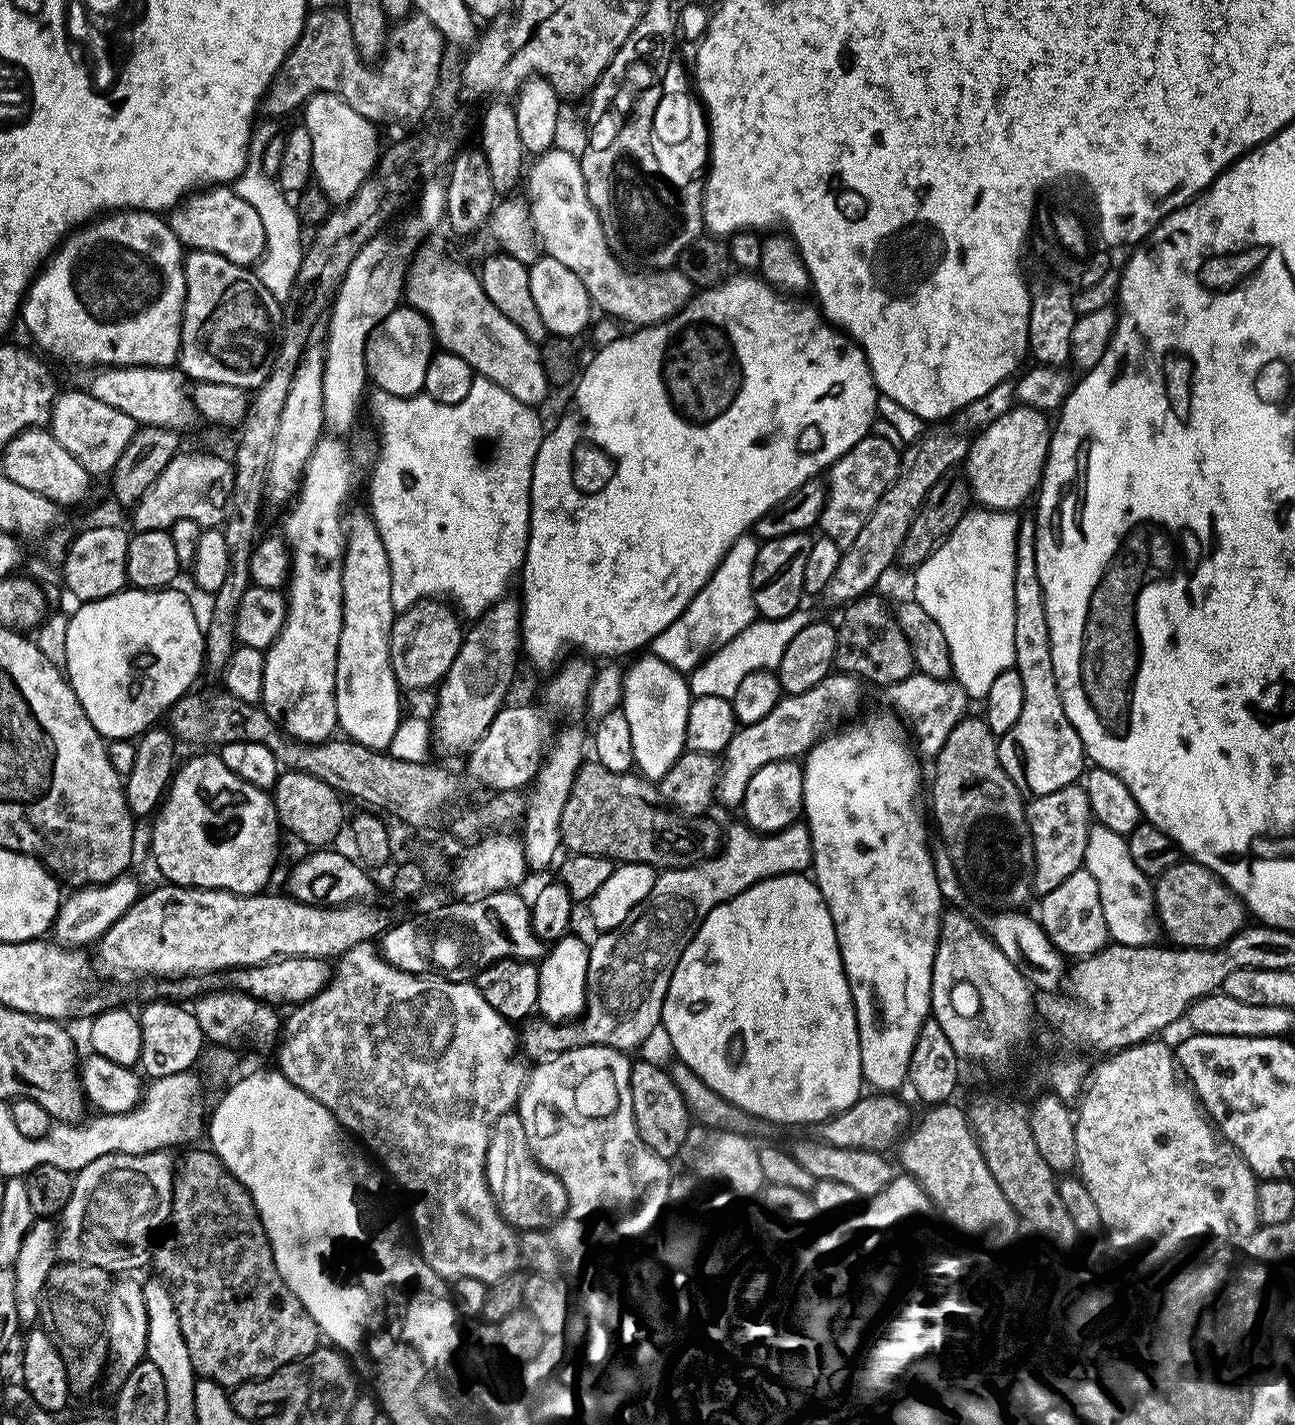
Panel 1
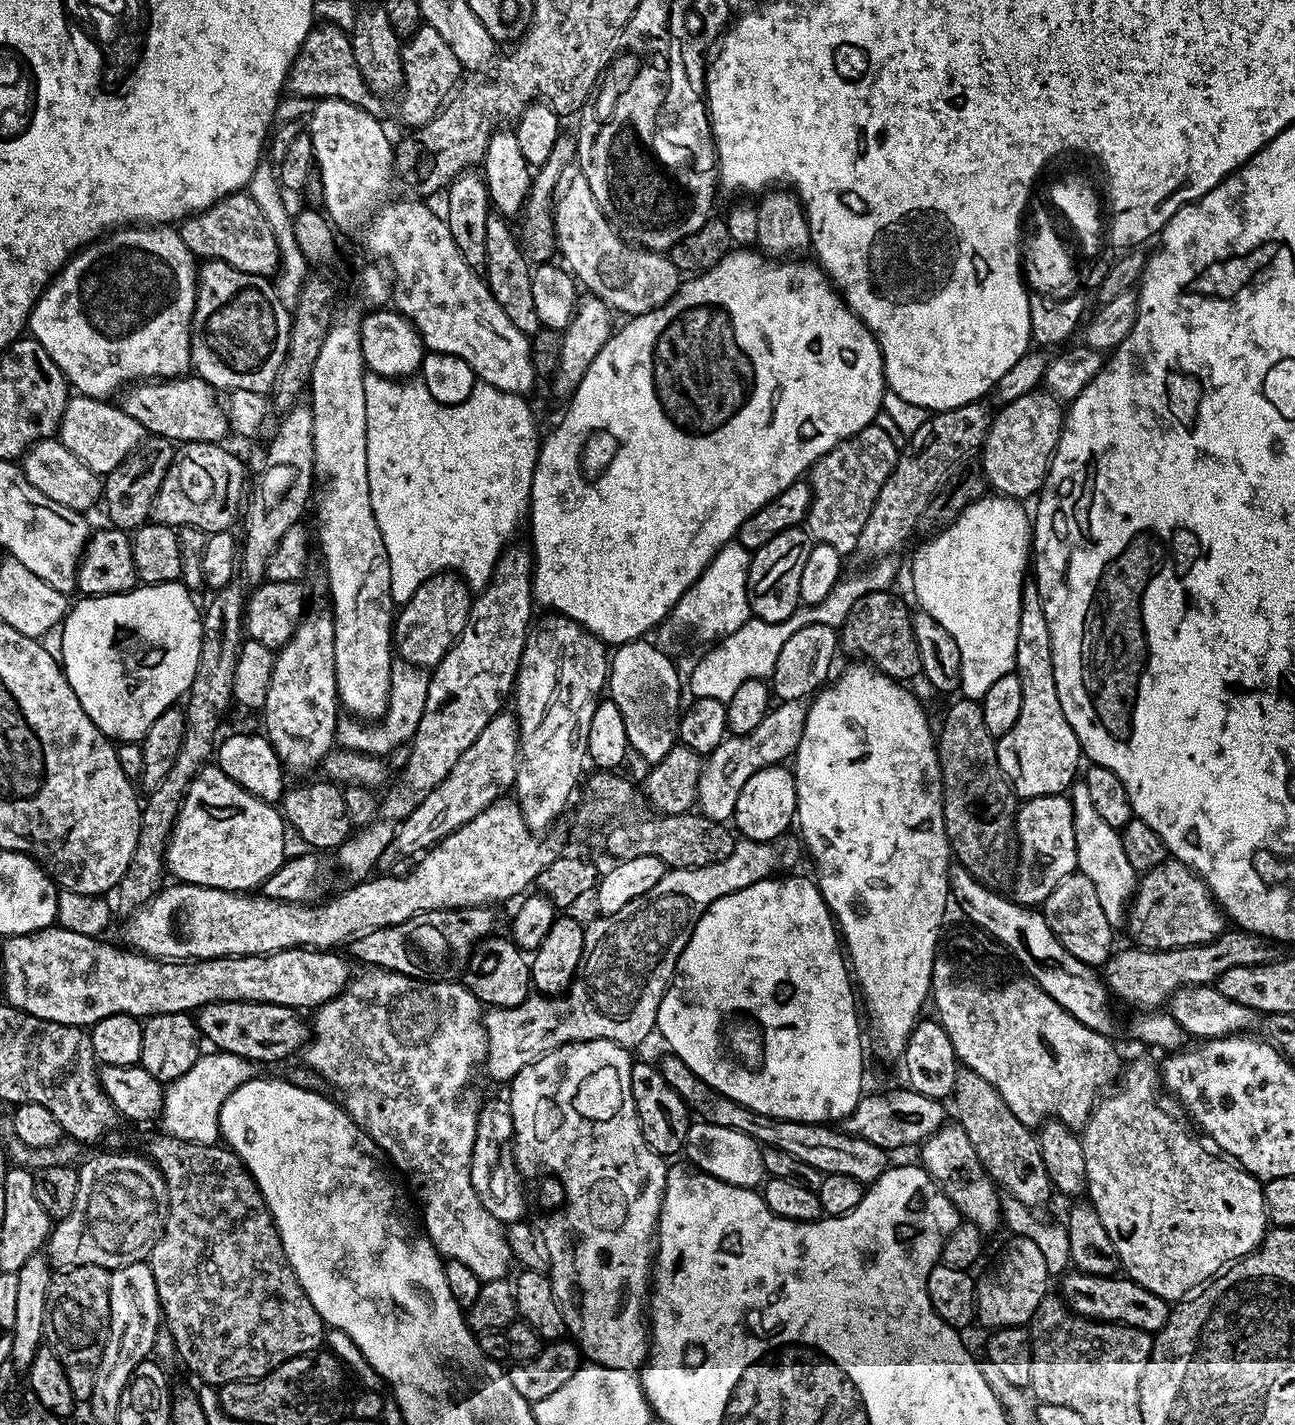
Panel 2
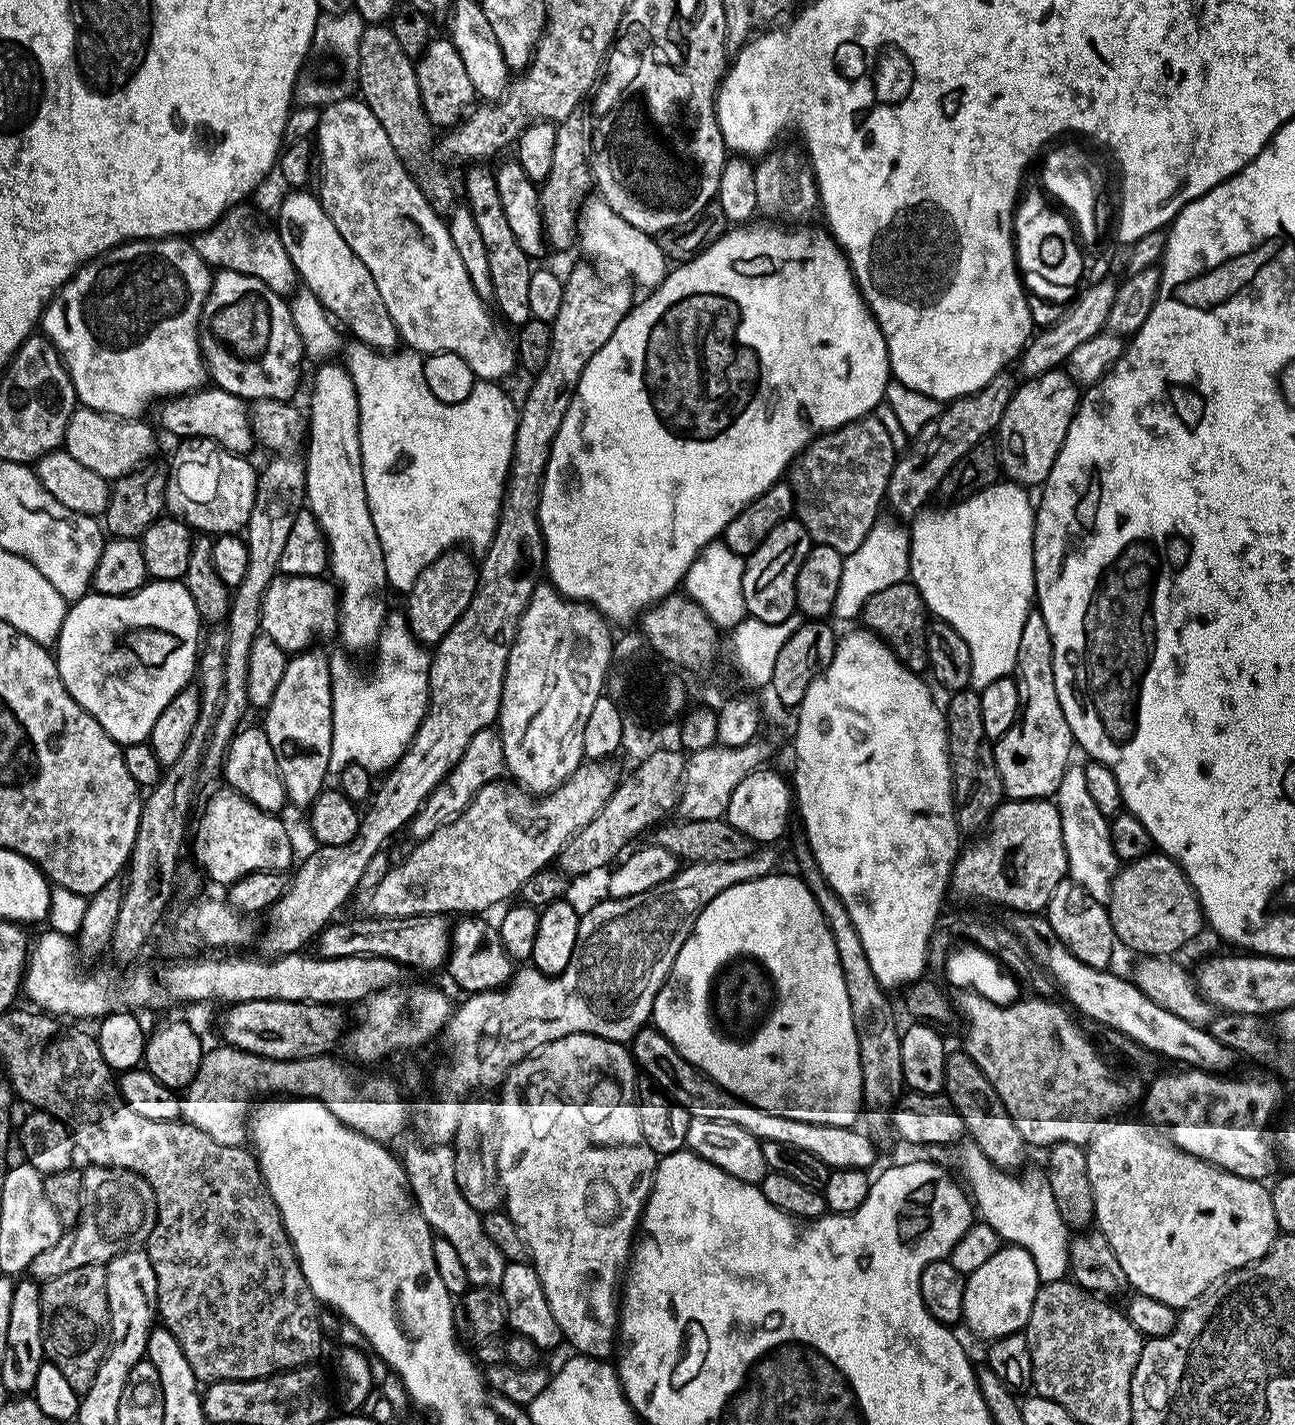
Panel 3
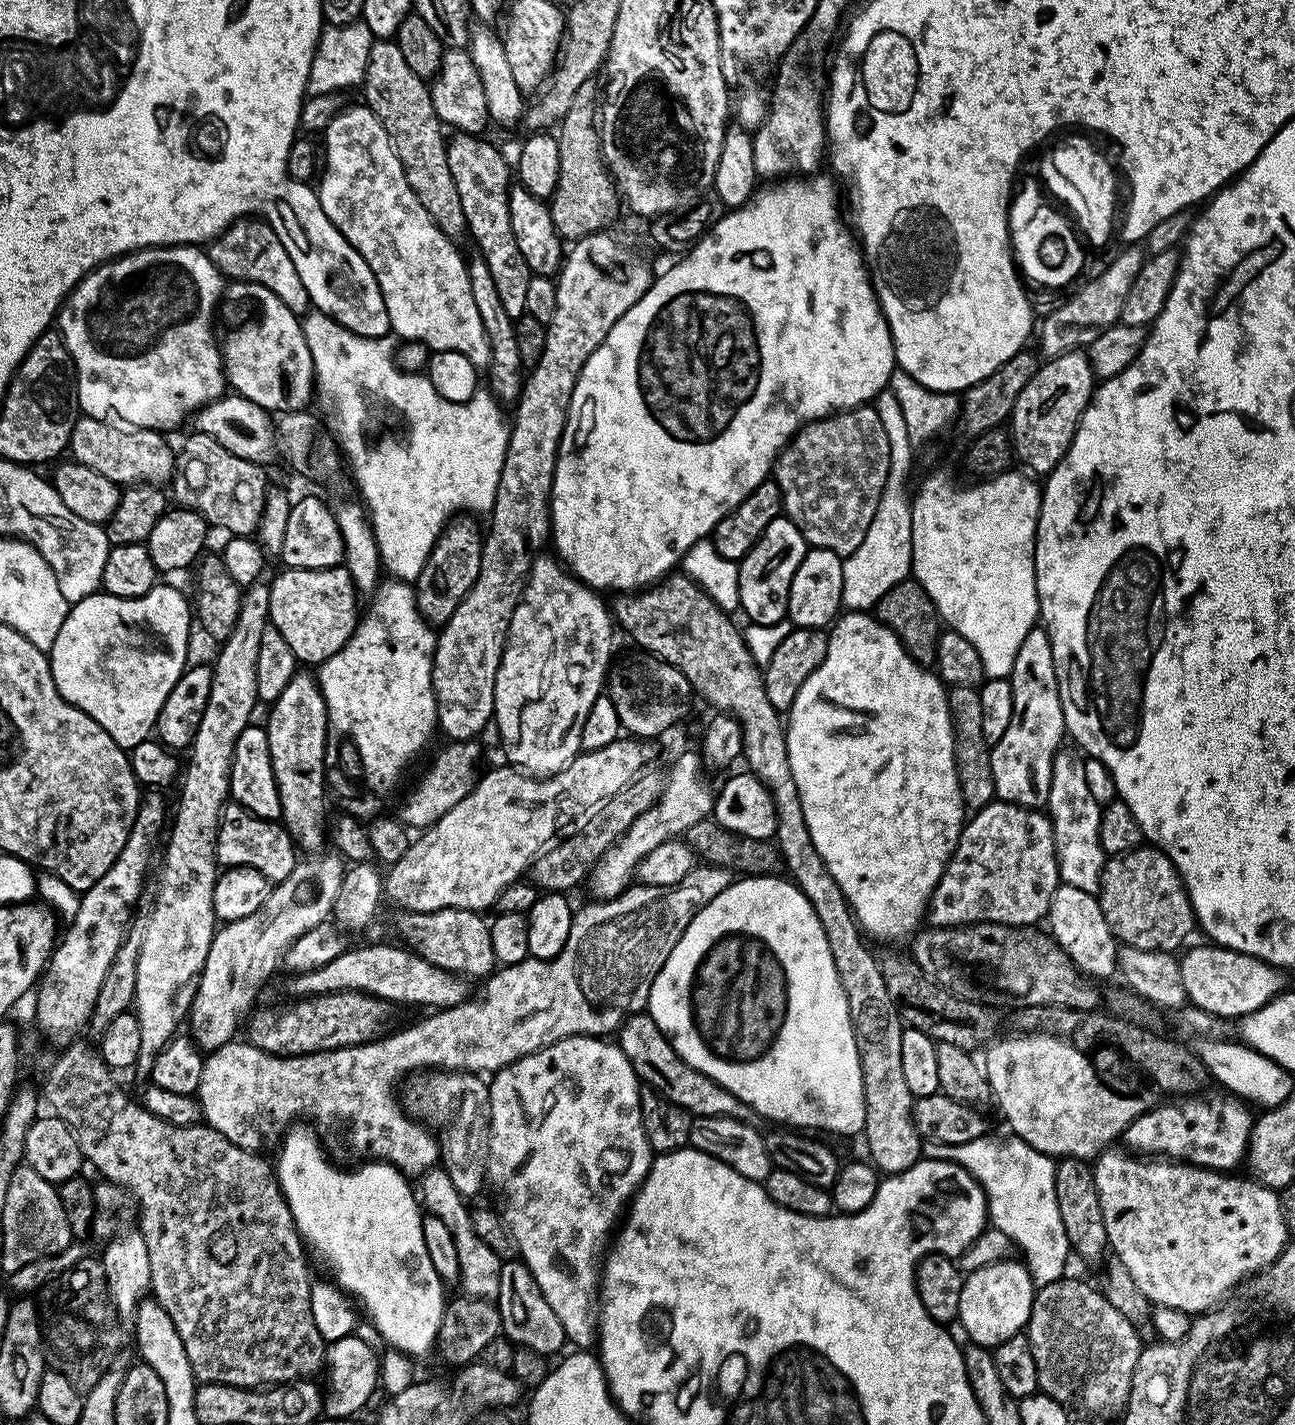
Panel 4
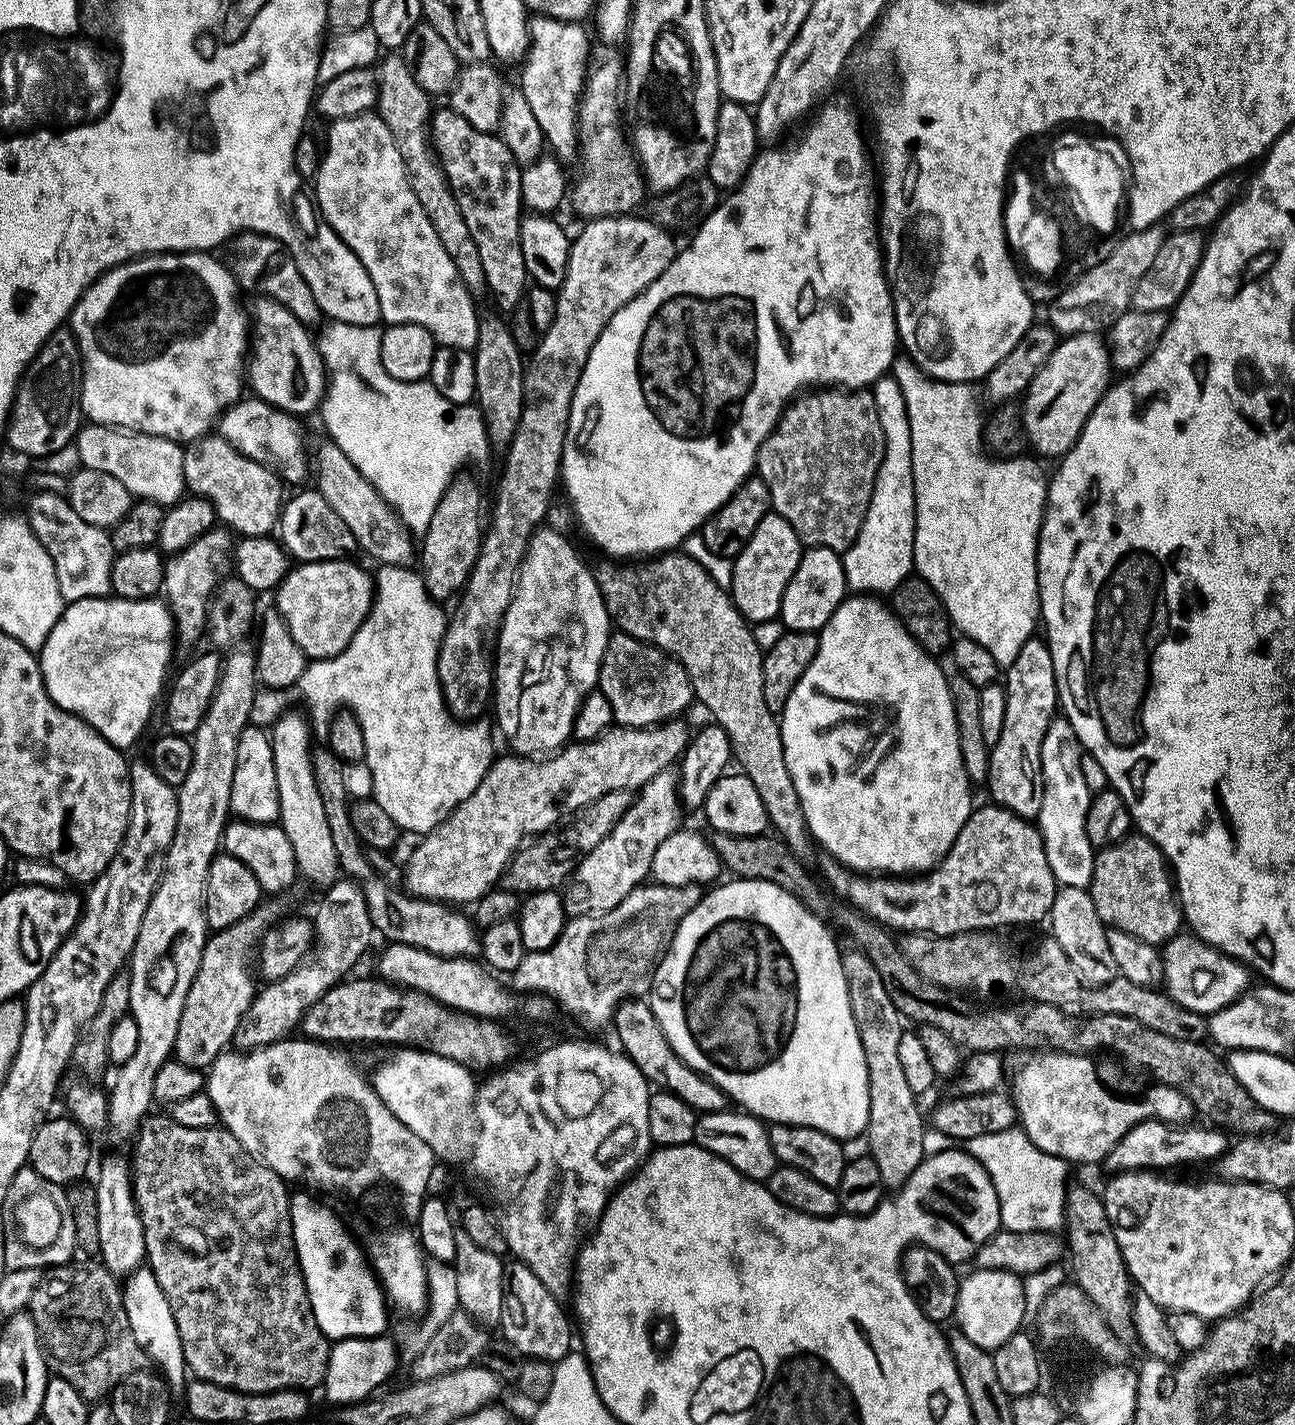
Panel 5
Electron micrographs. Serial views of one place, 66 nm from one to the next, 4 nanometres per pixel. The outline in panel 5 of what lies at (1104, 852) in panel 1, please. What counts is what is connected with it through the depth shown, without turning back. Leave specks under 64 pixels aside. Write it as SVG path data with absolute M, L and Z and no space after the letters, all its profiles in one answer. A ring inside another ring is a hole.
M1060 714L1050 722L1046 738L1042 740L1042 778L1044 793L1038 817L1042 842L1046 846L1046 860L1057 885L1065 888L1087 888L1094 874L1096 852L1086 832L1086 814L1090 810L1092 791L1082 778L1082 758L1086 755L1080 747L1078 734L1070 726L1068 717Z

